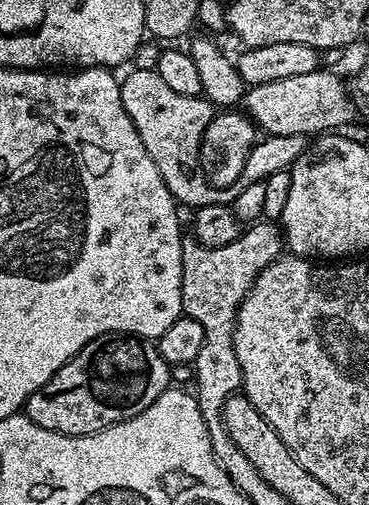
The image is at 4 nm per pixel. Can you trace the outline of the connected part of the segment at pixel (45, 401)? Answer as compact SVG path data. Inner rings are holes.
M102 335L89 341L89 345L81 348L69 362L57 369L57 373L53 373L51 380L41 390L29 396L25 413L33 422L41 425L41 429L62 435L92 435L109 425L124 423L126 419L137 417L137 413L149 409L149 405L161 397L171 382L171 367L161 357L154 342L137 335Z

